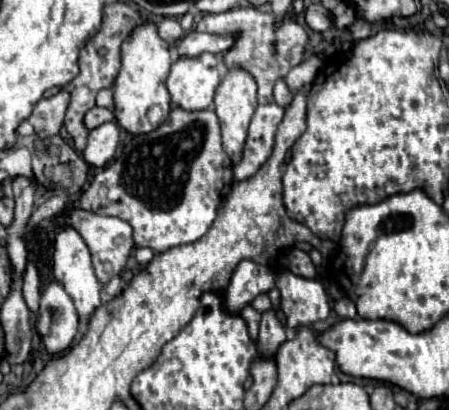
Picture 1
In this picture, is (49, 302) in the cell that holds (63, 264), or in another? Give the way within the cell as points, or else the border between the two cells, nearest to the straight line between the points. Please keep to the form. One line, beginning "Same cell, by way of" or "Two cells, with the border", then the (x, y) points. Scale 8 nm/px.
Two cells, with the border (52, 279), (61, 283), (66, 293), (70, 295), (76, 306), (79, 319)

